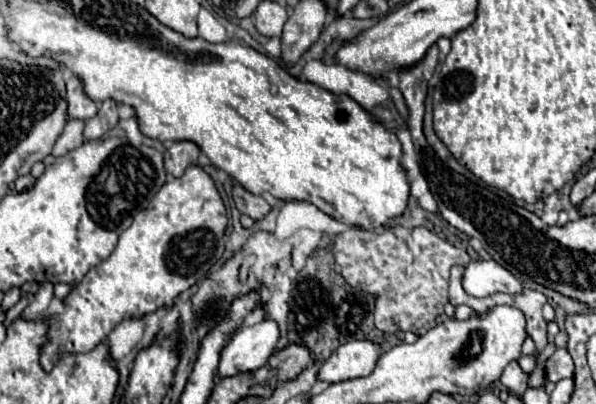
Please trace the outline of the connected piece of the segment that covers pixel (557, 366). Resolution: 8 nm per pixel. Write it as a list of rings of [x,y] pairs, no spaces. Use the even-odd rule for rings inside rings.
[[[557,349],[545,361],[545,379],[547,381],[561,381],[573,377],[573,359],[567,349]]]

